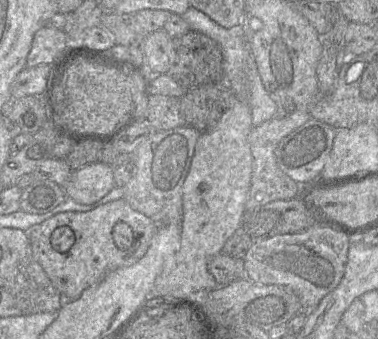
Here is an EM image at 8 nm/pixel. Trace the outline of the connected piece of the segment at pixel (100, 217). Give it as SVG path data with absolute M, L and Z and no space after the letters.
M118 199L87 212L61 212L42 223L32 226L28 233L36 261L41 265L54 287L65 301L78 299L82 292L98 284L111 271L132 265L147 252L158 225L134 210L125 199Z

